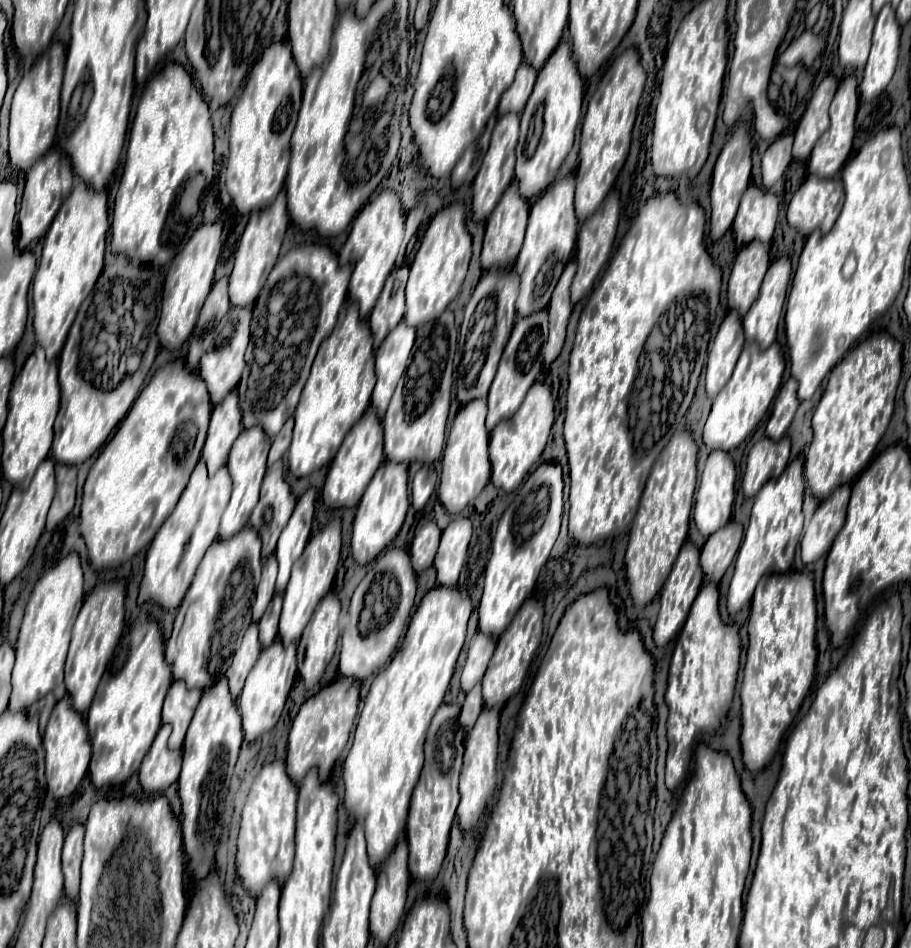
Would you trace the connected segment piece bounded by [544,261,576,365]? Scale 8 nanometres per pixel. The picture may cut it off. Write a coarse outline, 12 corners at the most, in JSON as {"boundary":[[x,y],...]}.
{"boundary":[[570,261],[552,293],[548,307],[550,335],[544,363],[562,351],[572,313],[570,283],[576,261]]}

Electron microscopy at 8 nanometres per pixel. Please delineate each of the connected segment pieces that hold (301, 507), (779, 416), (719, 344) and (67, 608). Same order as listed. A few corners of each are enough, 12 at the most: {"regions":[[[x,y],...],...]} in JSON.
{"regions":[[[314,489],[296,503],[278,547],[276,591],[284,593],[314,519]],[[788,379],[774,399],[766,435],[782,439],[800,405]],[[730,311],[708,355],[706,393],[714,399],[732,377],[742,319]],[[78,555],[36,583],[16,643],[10,711],[64,681],[84,603]]]}

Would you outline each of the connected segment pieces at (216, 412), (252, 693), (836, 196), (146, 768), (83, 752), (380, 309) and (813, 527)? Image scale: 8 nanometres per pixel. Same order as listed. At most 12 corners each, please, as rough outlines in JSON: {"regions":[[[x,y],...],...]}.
{"regions":[[[238,395],[214,405],[202,449],[208,475],[226,465],[242,433]],[[296,645],[262,649],[238,709],[248,743],[272,731],[296,683]],[[810,175],[792,195],[788,223],[826,235],[842,209],[842,179]],[[162,725],[140,767],[140,785],[150,795],[178,781],[182,751],[166,745]],[[64,697],[44,733],[46,781],[70,797],[90,763],[84,717]],[[408,267],[394,269],[370,313],[374,349],[404,317]],[[850,485],[820,503],[800,541],[802,561],[824,557],[846,521]]]}

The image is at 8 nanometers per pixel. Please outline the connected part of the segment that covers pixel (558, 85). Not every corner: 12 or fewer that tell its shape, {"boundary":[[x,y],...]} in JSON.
{"boundary":[[560,43],[538,73],[522,112],[520,151],[536,107],[544,133],[518,157],[526,199],[556,179],[574,145],[584,83],[572,49]]}

